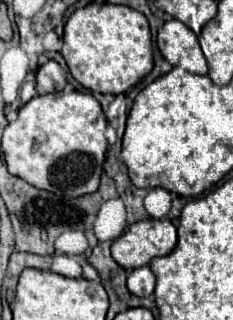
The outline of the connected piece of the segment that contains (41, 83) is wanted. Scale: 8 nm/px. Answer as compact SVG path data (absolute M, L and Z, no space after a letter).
M47 61L45 65L39 67L37 71L37 93L45 95L45 93L53 93L53 91L63 91L67 79L65 79L65 71L57 61Z

